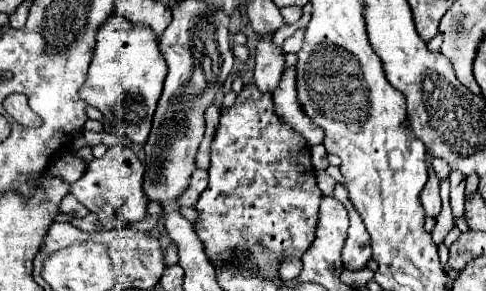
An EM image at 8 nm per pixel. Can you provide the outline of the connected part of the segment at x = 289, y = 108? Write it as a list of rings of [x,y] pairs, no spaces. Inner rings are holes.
[[[295,67],[285,69],[281,85],[277,89],[277,93],[273,93],[273,103],[275,103],[275,113],[277,117],[287,123],[291,129],[295,129],[297,133],[301,133],[307,141],[307,145],[317,145],[323,143],[323,133],[317,125],[313,125],[309,121],[309,117],[305,117],[299,101],[297,101],[297,91],[295,91]]]

